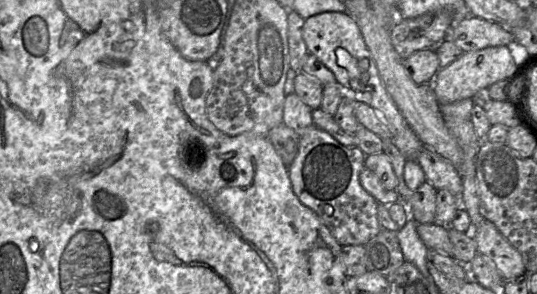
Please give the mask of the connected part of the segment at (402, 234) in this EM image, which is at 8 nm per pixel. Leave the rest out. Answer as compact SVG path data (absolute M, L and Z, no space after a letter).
M410 218L397 232L397 238L404 260L415 265L423 276L430 278L427 270L429 248L420 239L417 224Z

